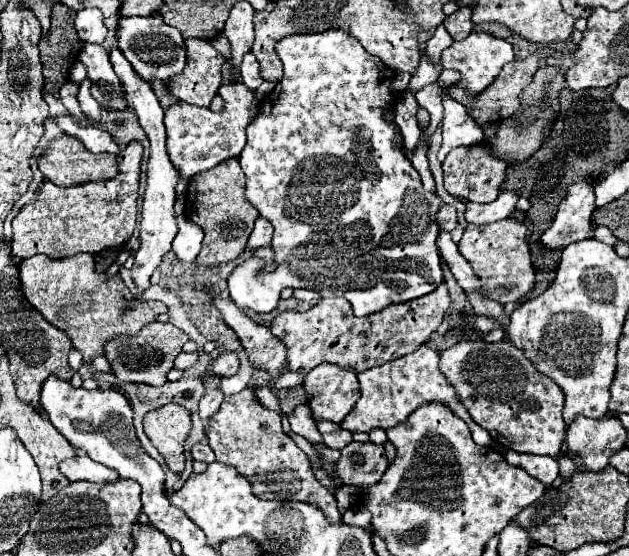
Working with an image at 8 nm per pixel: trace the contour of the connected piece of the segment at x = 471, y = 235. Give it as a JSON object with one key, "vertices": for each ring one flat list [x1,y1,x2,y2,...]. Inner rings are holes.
{"vertices":[[505,218,493,224,475,226,467,224,459,242,459,252,475,270,481,282,481,294,499,304,517,304,535,286,535,266,527,244,527,228,515,218]]}

